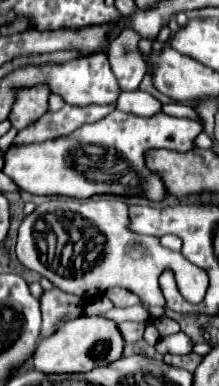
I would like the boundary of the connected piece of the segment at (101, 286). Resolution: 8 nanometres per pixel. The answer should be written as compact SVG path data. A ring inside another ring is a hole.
M49 200L39 204L29 216L25 216L19 226L17 256L21 264L25 264L29 270L39 272L63 292L87 298L99 296L113 286L121 286L141 296L147 306L165 306L157 282L159 274L171 266L187 264L187 259L182 254L163 248L159 244L159 238L131 234L131 230L127 228L127 204L121 200Z

